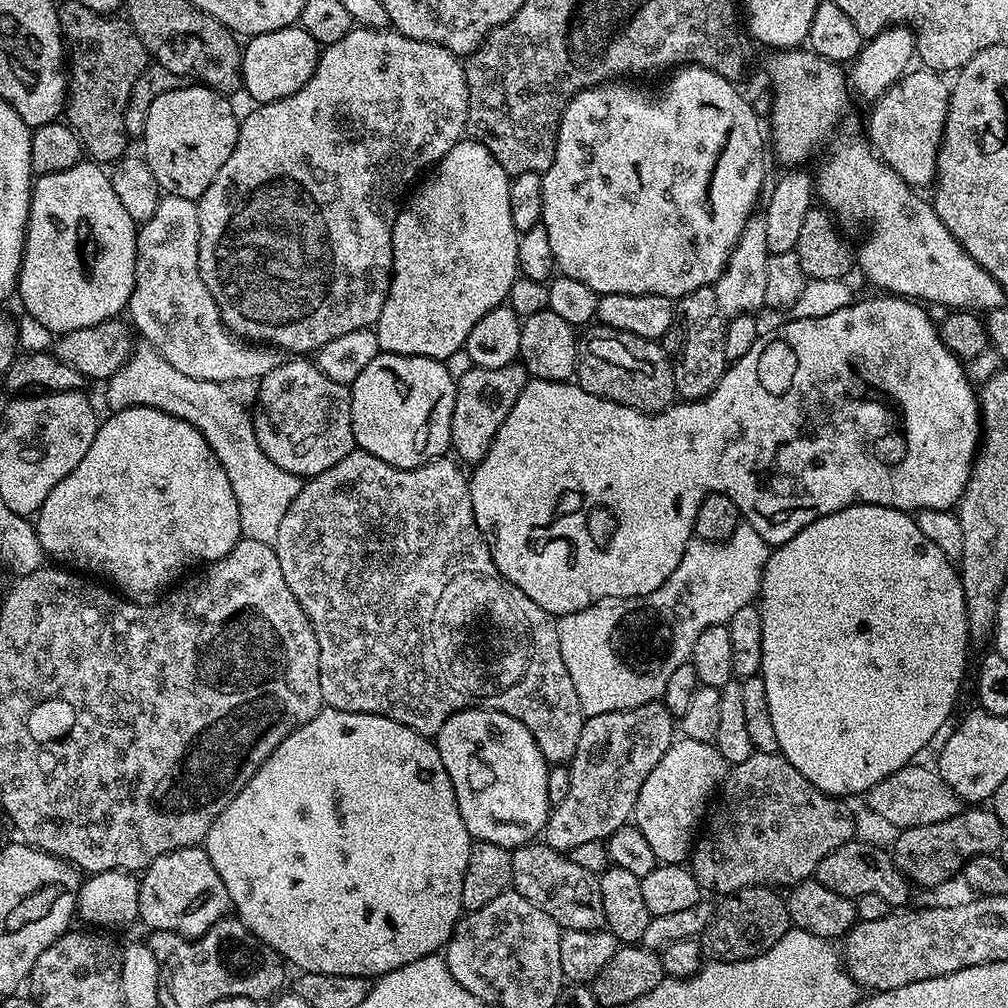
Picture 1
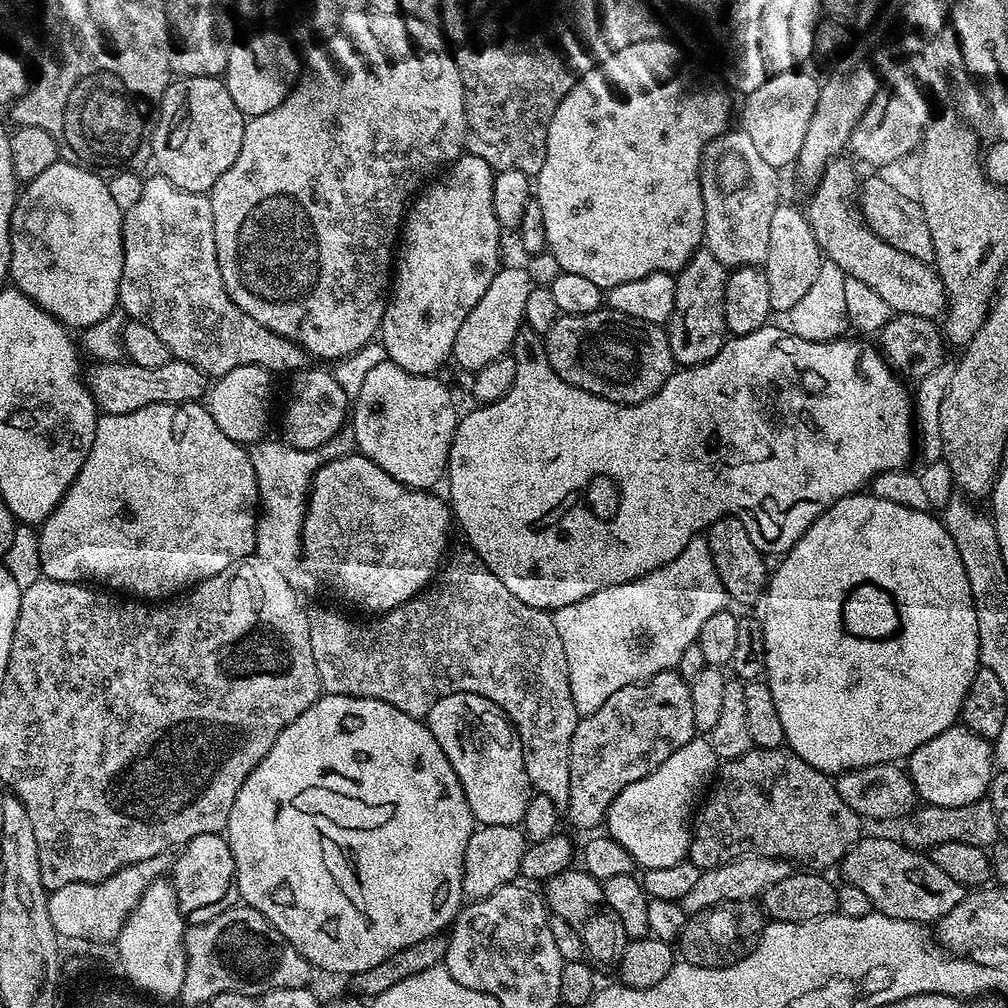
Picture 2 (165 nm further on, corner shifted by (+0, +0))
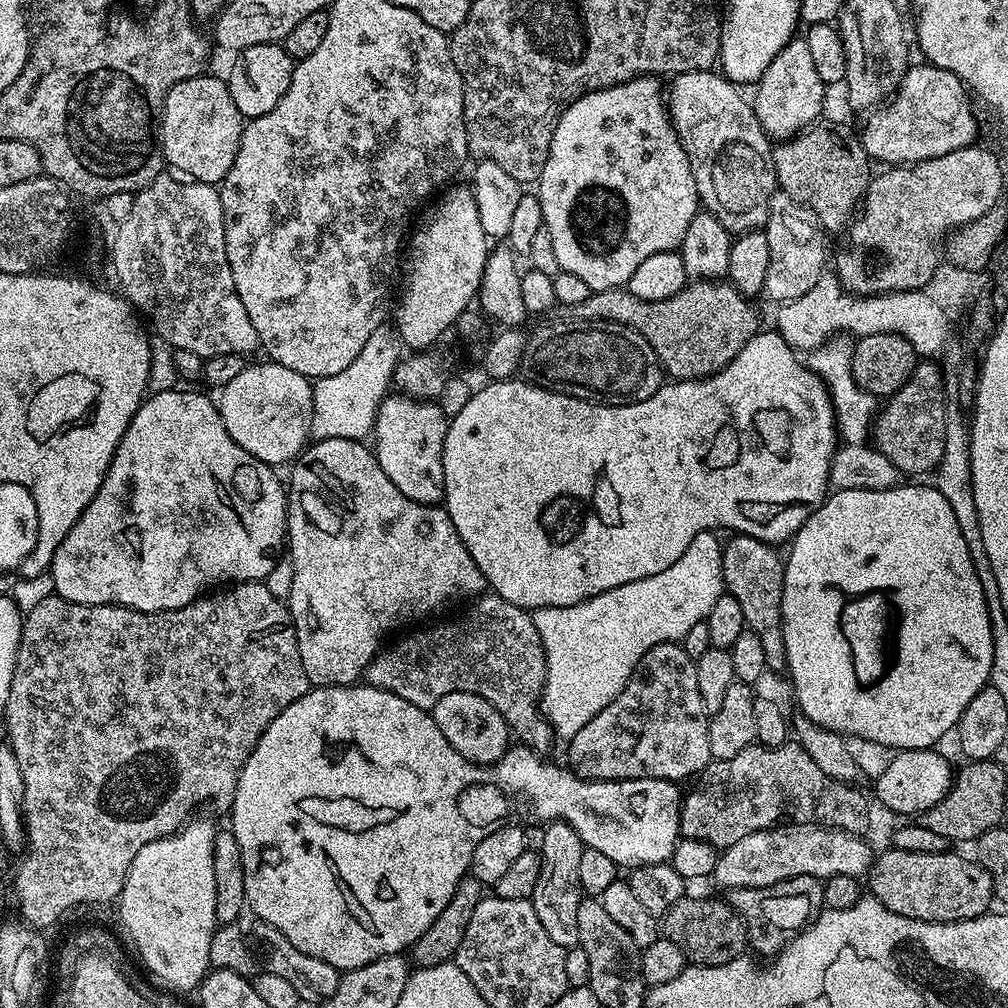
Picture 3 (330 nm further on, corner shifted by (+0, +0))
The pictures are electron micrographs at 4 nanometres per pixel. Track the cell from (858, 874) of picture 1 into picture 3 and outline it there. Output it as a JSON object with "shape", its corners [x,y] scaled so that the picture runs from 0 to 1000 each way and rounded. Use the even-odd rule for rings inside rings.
{"shape":[[[886,839],[866,852],[859,866],[859,881],[864,892],[875,895],[879,903],[915,915],[965,913],[985,900],[986,886],[982,867],[967,852],[959,853],[946,843],[933,846],[903,846]]]}

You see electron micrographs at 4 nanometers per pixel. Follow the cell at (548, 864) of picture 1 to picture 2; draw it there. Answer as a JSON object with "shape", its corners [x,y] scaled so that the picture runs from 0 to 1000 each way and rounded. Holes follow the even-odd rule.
{"shape":[[[564,863],[558,867],[550,867],[539,878],[538,888],[547,908],[558,911],[558,915],[565,915],[565,919],[573,923],[573,931],[577,931],[584,953],[592,957],[603,956],[606,952],[608,955],[619,945],[619,939],[624,934],[621,923],[617,923],[613,907],[609,907],[609,903],[605,903],[605,895],[601,895],[598,876],[590,873],[585,866],[578,863]]]}

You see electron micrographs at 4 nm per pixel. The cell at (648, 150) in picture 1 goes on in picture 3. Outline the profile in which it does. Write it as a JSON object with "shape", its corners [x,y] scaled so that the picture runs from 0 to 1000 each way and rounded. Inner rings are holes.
{"shape":[[[636,74],[625,80],[605,84],[604,87],[591,88],[580,95],[575,95],[556,114],[550,125],[550,137],[546,137],[542,165],[538,165],[538,173],[534,180],[540,225],[544,227],[546,240],[550,240],[550,256],[554,256],[557,270],[564,270],[577,276],[577,280],[581,280],[581,284],[585,284],[588,290],[620,285],[625,272],[629,272],[629,268],[633,268],[633,263],[640,256],[645,256],[645,252],[672,249],[675,241],[681,236],[681,224],[685,224],[685,220],[692,209],[692,195],[687,166],[681,149],[673,137],[671,126],[667,124],[667,119],[663,116],[661,95],[654,81],[656,80],[650,74]]]}

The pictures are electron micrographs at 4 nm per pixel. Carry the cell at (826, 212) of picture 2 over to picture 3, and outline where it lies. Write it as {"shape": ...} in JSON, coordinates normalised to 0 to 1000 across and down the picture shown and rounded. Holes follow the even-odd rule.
{"shape":[[[811,121],[781,139],[775,139],[767,146],[768,169],[773,189],[784,192],[786,198],[792,199],[810,214],[810,221],[818,231],[836,231],[845,221],[850,209],[851,200],[856,199],[857,190],[861,188],[861,180],[867,174],[863,156],[859,153],[853,136],[844,131],[837,123],[817,123]]]}

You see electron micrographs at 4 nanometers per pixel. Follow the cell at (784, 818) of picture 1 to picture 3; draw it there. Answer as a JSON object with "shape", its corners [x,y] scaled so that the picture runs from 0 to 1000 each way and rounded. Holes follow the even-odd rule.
{"shape":[[[753,736],[740,740],[740,744],[728,748],[728,752],[707,754],[700,759],[690,776],[690,783],[678,791],[675,800],[675,827],[681,833],[698,833],[711,843],[728,839],[728,835],[732,835],[732,831],[740,831],[740,827],[769,821],[783,812],[809,812],[819,821],[833,821],[839,827],[851,830],[858,828],[857,824],[865,813],[861,807],[861,794],[848,782],[850,779],[824,774],[808,757],[808,752],[804,752],[804,748],[800,748],[800,744],[789,736],[771,742],[761,742]]]}

